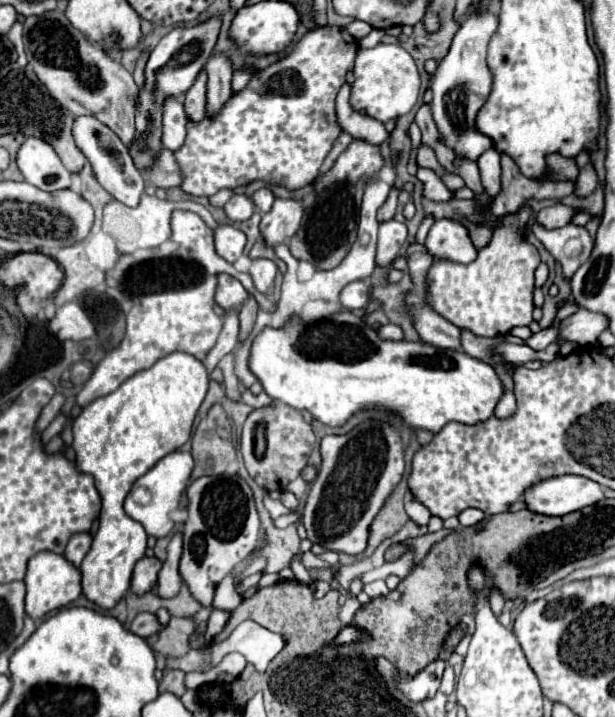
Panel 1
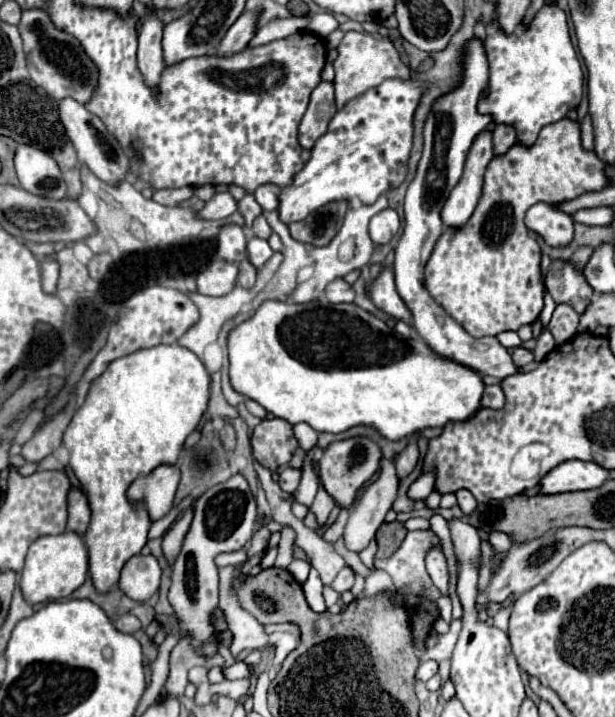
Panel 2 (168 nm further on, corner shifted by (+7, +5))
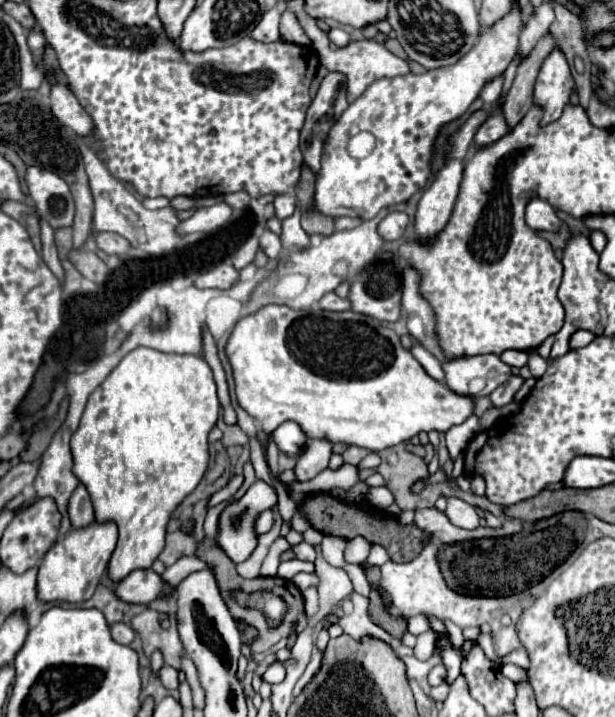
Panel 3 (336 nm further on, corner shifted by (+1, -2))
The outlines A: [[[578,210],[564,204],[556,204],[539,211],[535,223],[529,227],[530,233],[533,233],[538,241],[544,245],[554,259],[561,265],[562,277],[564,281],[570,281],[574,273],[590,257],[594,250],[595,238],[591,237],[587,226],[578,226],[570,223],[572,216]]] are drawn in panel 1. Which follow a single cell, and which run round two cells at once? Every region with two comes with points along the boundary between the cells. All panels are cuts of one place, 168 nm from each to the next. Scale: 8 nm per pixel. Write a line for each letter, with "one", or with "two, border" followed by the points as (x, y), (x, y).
A: two, border (535, 223), (549, 229), (558, 228), (569, 223)

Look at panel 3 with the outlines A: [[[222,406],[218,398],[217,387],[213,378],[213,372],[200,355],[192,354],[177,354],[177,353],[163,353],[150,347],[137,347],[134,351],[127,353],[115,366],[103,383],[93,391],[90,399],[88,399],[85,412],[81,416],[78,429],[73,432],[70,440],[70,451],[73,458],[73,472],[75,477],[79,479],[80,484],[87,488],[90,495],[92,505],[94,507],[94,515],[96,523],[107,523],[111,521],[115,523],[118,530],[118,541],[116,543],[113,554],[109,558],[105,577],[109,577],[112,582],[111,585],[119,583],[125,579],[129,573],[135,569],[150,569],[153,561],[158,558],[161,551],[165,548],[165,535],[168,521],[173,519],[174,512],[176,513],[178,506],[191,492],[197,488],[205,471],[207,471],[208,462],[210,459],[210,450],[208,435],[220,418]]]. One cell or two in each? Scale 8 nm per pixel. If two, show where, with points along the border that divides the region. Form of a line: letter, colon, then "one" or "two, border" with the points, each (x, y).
A: one

